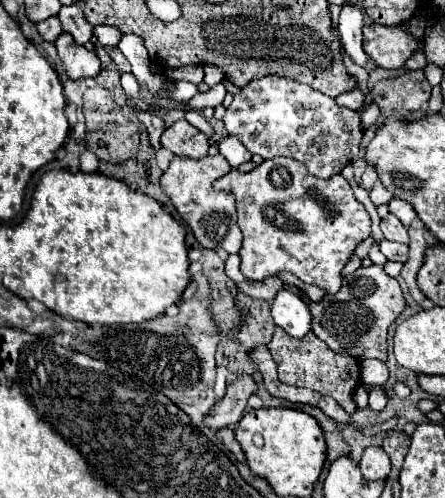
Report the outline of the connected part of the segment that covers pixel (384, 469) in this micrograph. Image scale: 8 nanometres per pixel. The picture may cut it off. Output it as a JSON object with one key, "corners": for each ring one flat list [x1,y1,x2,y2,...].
{"corners":[[370,446,364,450,360,470,366,480,384,480,390,474,390,458,380,446]]}

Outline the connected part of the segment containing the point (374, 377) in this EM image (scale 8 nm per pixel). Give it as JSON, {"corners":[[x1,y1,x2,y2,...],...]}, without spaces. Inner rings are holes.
{"corners":[[362,360,362,382,370,386,384,386,388,380,388,366,378,360]]}

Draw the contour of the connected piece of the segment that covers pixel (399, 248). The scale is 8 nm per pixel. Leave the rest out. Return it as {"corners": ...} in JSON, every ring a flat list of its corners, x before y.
{"corners":[[382,240,382,242,380,242,380,252,382,252,388,260,406,262,406,244,402,244,402,242]]}

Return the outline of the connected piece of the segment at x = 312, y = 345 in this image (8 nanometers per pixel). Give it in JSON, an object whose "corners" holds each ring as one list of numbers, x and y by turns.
{"corners":[[276,328,268,348,278,366,278,376,284,384,302,386,324,396,332,396,346,412,356,412,356,404,352,398,356,388,360,386,360,364,356,358,334,354,314,332,306,334,306,338,292,338,282,328]]}

